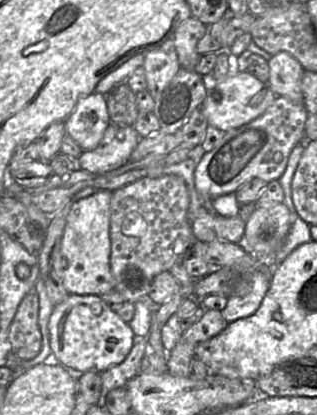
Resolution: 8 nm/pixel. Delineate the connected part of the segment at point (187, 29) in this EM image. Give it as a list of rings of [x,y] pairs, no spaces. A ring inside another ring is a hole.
[[[189,17],[175,30],[173,40],[181,68],[195,70],[199,59],[197,44],[206,32],[206,25]]]

